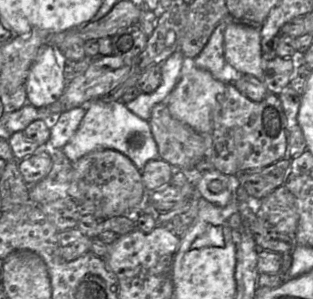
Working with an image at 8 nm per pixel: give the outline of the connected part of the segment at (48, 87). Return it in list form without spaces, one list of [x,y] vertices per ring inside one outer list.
[[[48,44],[42,46],[24,84],[27,104],[35,108],[50,106],[61,97],[67,82],[53,47]]]

